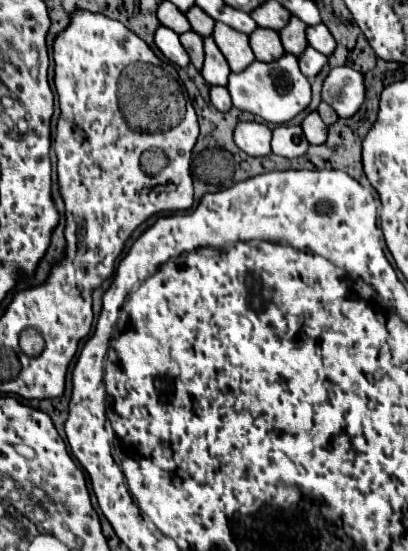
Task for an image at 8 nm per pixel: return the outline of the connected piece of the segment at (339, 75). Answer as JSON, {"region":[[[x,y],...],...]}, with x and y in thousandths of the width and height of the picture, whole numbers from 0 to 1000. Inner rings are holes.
{"region":[[[819,122],[789,151],[789,183],[804,187],[828,212],[863,212],[892,187],[892,136],[858,122]]]}

